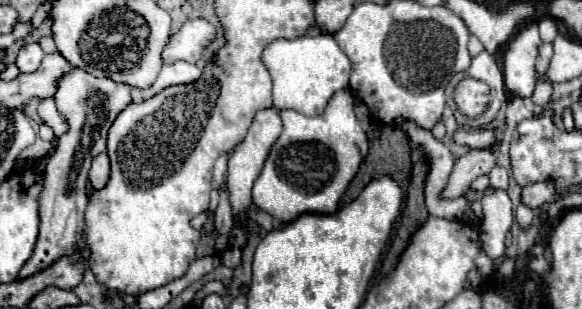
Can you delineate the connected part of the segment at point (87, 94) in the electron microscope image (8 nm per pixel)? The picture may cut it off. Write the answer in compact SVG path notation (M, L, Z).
M73 67L71 73L59 77L53 99L57 111L67 121L67 131L65 135L59 137L55 153L47 157L43 191L37 199L41 221L39 235L31 259L19 271L21 279L47 269L59 257L73 255L79 243L83 241L85 231L83 211L87 207L87 173L93 157L105 151L105 139L113 119L131 103L131 87L125 83L115 83L109 77L95 77L79 67Z

